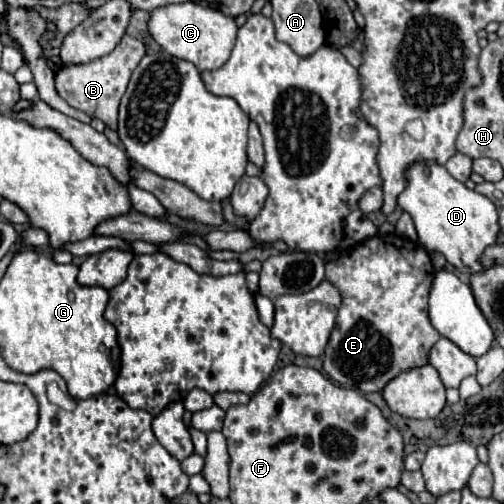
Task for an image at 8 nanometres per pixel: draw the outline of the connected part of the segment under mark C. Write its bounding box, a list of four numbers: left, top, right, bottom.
[149,3,237,71]

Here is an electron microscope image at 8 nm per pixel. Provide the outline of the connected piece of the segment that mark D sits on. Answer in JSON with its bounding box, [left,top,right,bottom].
[397,161,499,273]

